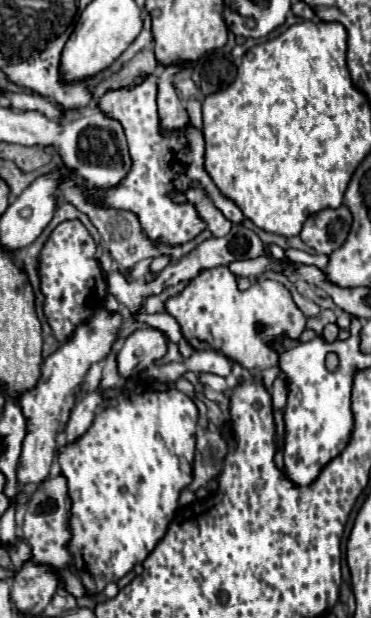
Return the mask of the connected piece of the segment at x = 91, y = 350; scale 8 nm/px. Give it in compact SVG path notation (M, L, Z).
M104 308L98 310L86 324L80 324L72 336L70 342L66 342L62 348L58 348L54 354L50 354L42 364L42 376L38 384L32 390L22 392L16 400L28 420L28 434L22 442L22 456L18 464L18 484L40 484L46 480L52 472L52 460L56 456L56 430L60 428L60 410L64 404L64 398L84 382L84 376L92 362L102 360L120 330L122 318L120 314L108 314Z

